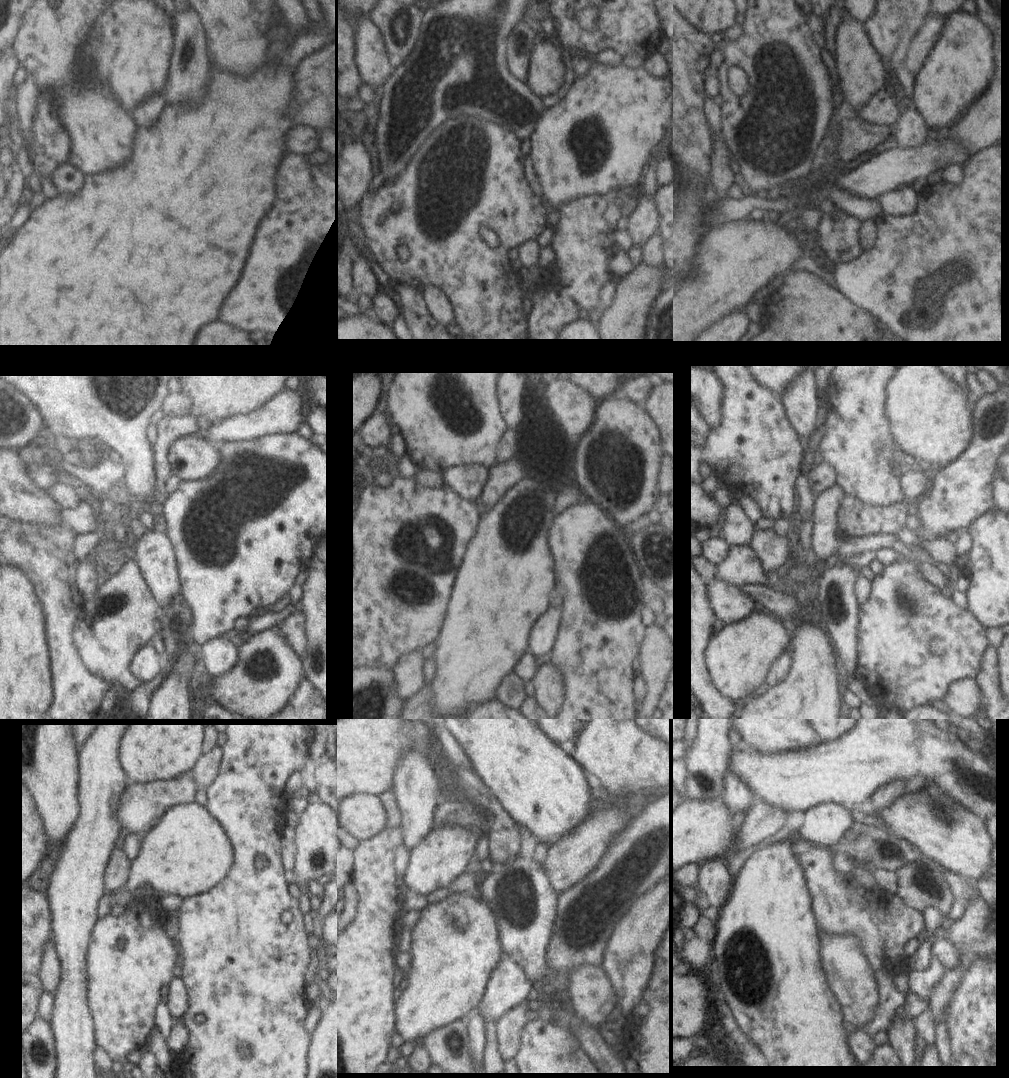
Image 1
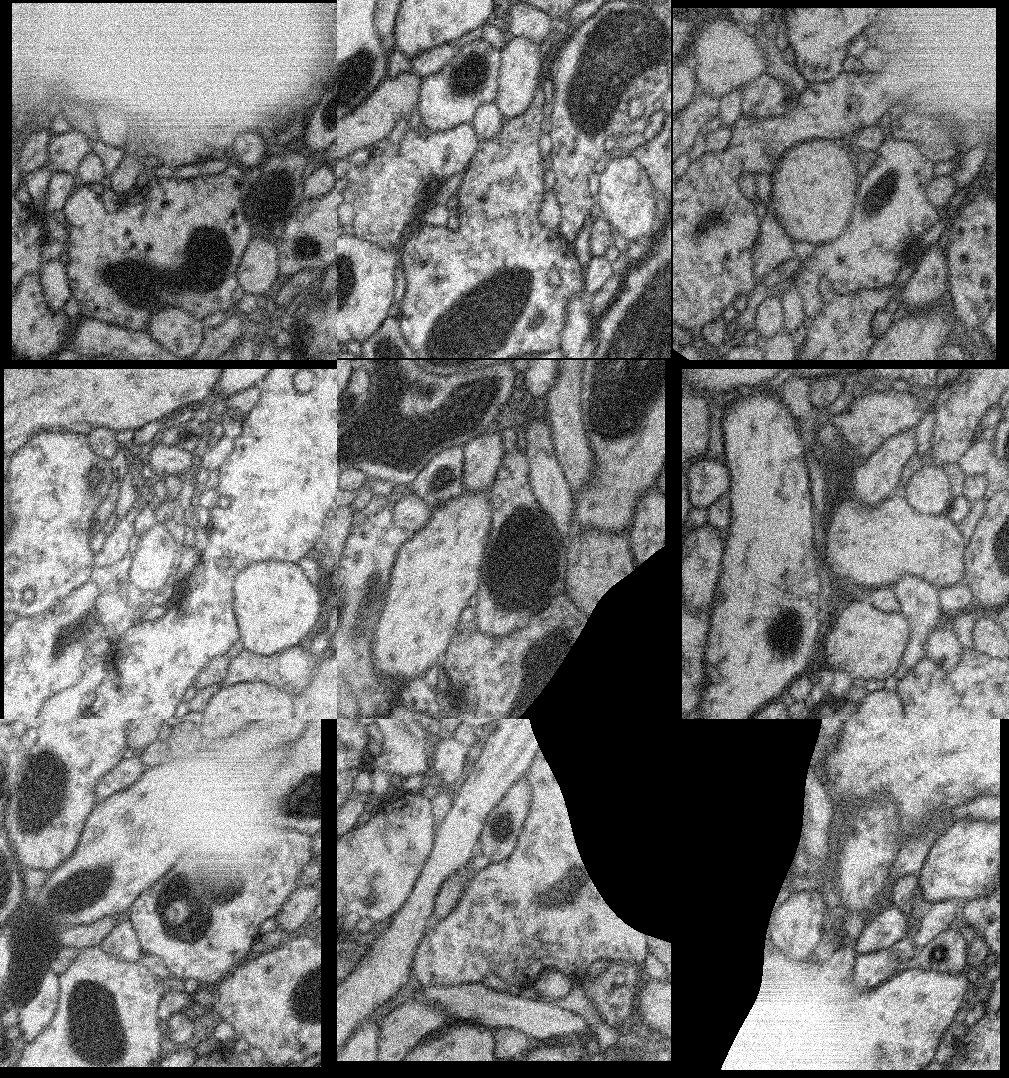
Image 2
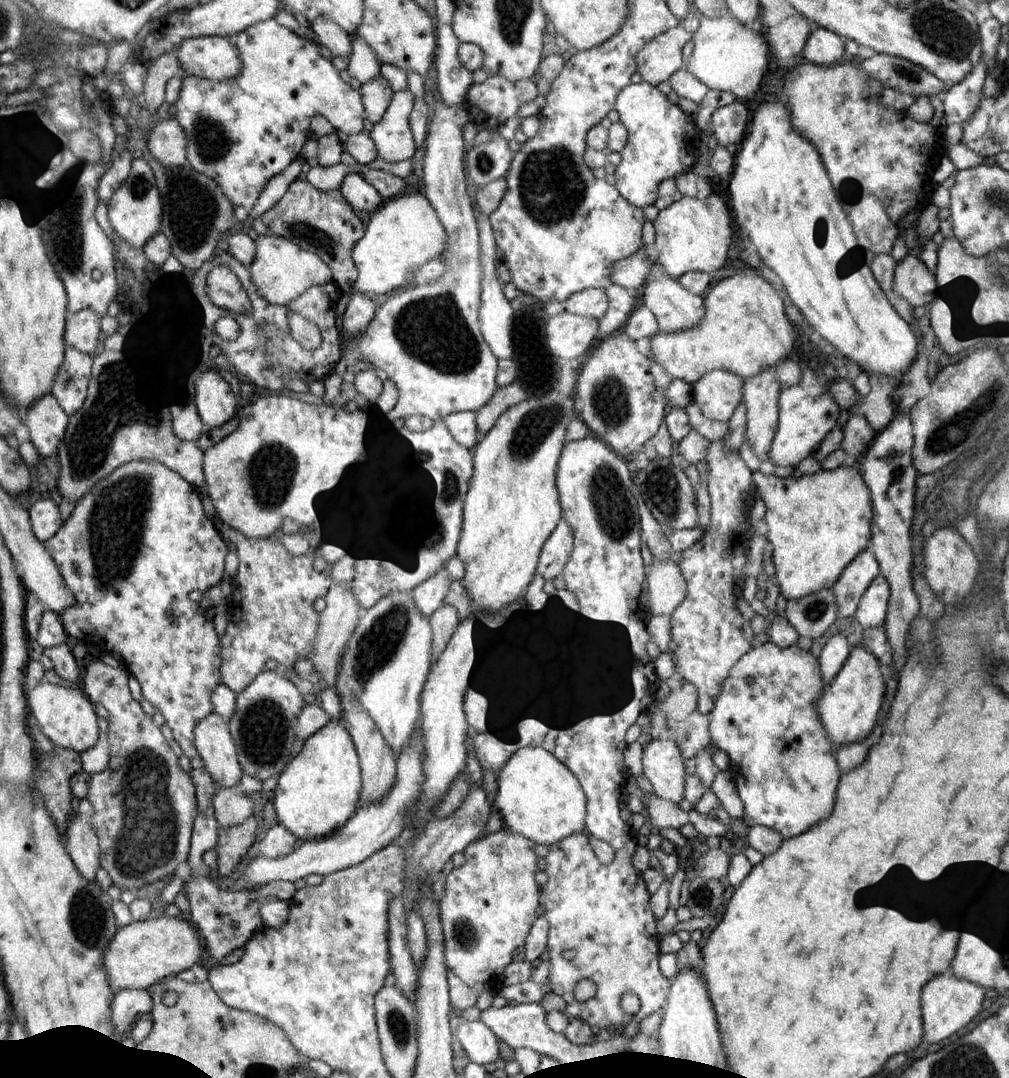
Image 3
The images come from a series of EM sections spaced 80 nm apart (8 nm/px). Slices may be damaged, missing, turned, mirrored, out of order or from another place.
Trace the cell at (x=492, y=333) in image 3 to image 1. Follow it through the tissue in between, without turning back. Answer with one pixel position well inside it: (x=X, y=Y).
(x=510, y=390)

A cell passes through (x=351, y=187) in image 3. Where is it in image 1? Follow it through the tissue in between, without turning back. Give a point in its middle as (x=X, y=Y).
(x=731, y=604)

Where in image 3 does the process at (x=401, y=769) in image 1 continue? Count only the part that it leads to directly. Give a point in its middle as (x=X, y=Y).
(x=762, y=393)

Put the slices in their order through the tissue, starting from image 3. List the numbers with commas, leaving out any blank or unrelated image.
3, 2, 1

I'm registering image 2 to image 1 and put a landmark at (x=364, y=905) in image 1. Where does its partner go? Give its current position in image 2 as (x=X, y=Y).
(x=973, y=409)

